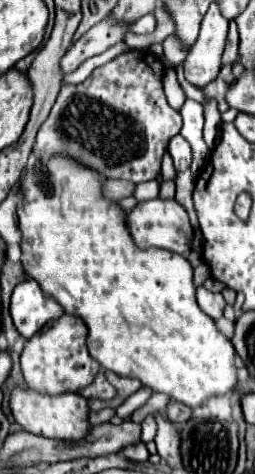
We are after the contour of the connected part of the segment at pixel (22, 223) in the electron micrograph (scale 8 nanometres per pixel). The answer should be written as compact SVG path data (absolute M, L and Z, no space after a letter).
M48 161L48 165L34 163L22 179L22 191L24 191L24 199L16 207L18 227L22 231L22 267L34 281L38 281L42 285L42 289L46 293L50 293L50 297L60 301L60 305L64 307L66 313L72 313L86 323L88 351L90 351L90 357L100 363L100 367L104 367L106 371L114 371L120 377L140 379L142 385L150 387L154 393L164 393L170 399L180 401L192 409L198 405L204 405L210 397L228 395L236 389L236 383L238 383L236 351L234 351L230 339L218 331L214 319L200 311L196 297L194 297L196 285L194 285L194 277L192 277L194 269L192 269L190 261L182 255L176 255L176 253L164 251L164 249L146 249L146 251L138 249L124 225L126 213L114 201L104 201L104 197L100 197L100 177L96 177L96 173L88 173L88 169L80 169L80 165L72 165L72 161Z

